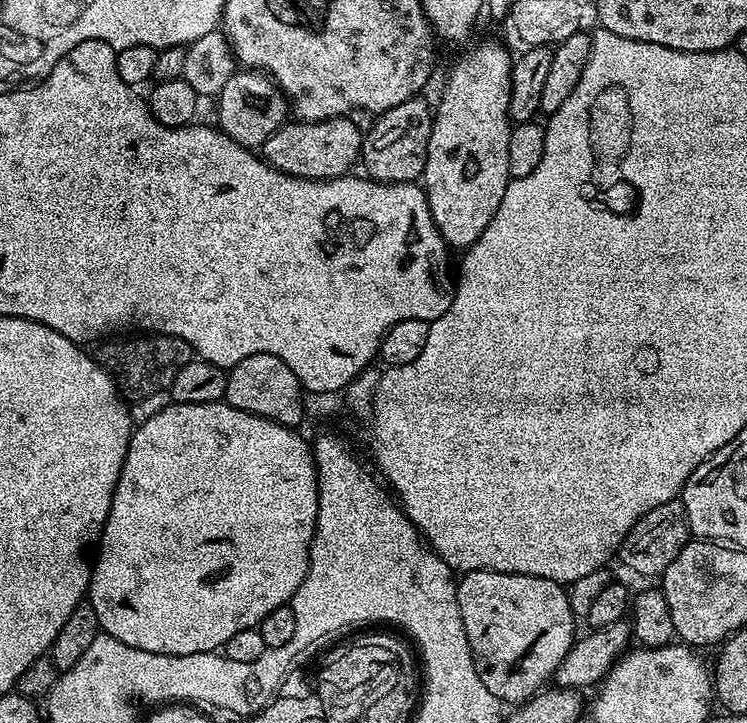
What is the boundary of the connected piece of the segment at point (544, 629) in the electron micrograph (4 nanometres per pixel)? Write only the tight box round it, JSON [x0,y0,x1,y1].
[456,572,578,706]

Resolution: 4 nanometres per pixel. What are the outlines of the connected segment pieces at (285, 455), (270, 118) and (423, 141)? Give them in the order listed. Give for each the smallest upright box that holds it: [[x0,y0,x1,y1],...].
[[87,402,318,656],[217,70,290,149],[359,94,434,184]]

